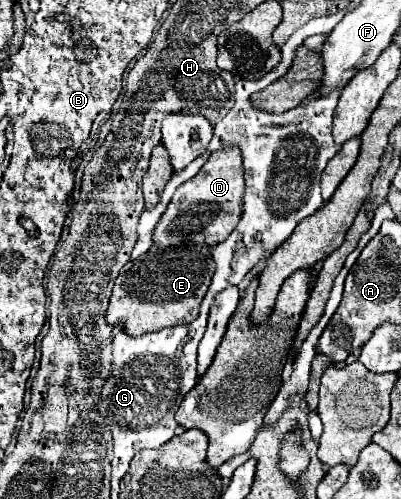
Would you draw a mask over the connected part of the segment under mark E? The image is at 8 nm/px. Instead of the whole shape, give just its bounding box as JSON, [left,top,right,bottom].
[106,244,214,336]

